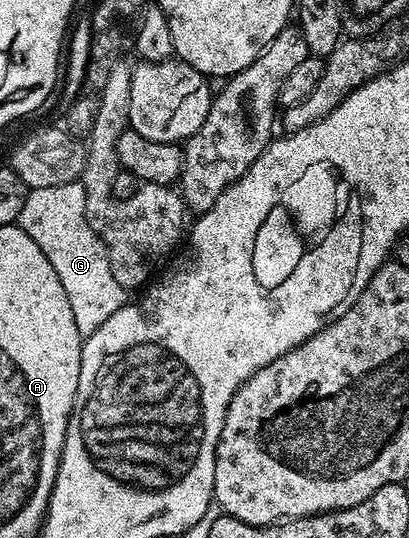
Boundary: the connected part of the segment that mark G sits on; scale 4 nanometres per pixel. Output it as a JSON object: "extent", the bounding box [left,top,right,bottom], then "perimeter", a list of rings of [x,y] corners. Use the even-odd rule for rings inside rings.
{"extent":[18,180,126,338],"perimeter":[[[79,180],[66,182],[62,186],[42,186],[31,189],[22,202],[22,214],[18,221],[18,226],[30,238],[34,238],[34,243],[38,245],[38,250],[46,254],[50,261],[50,266],[54,266],[54,274],[58,274],[58,282],[62,282],[62,290],[66,290],[66,299],[70,301],[70,311],[74,313],[74,326],[78,326],[78,334],[81,338],[94,334],[110,314],[115,314],[118,309],[126,303],[126,289],[118,286],[114,274],[110,270],[110,258],[102,238],[94,234],[90,222],[86,218],[86,194],[84,185]]]}

